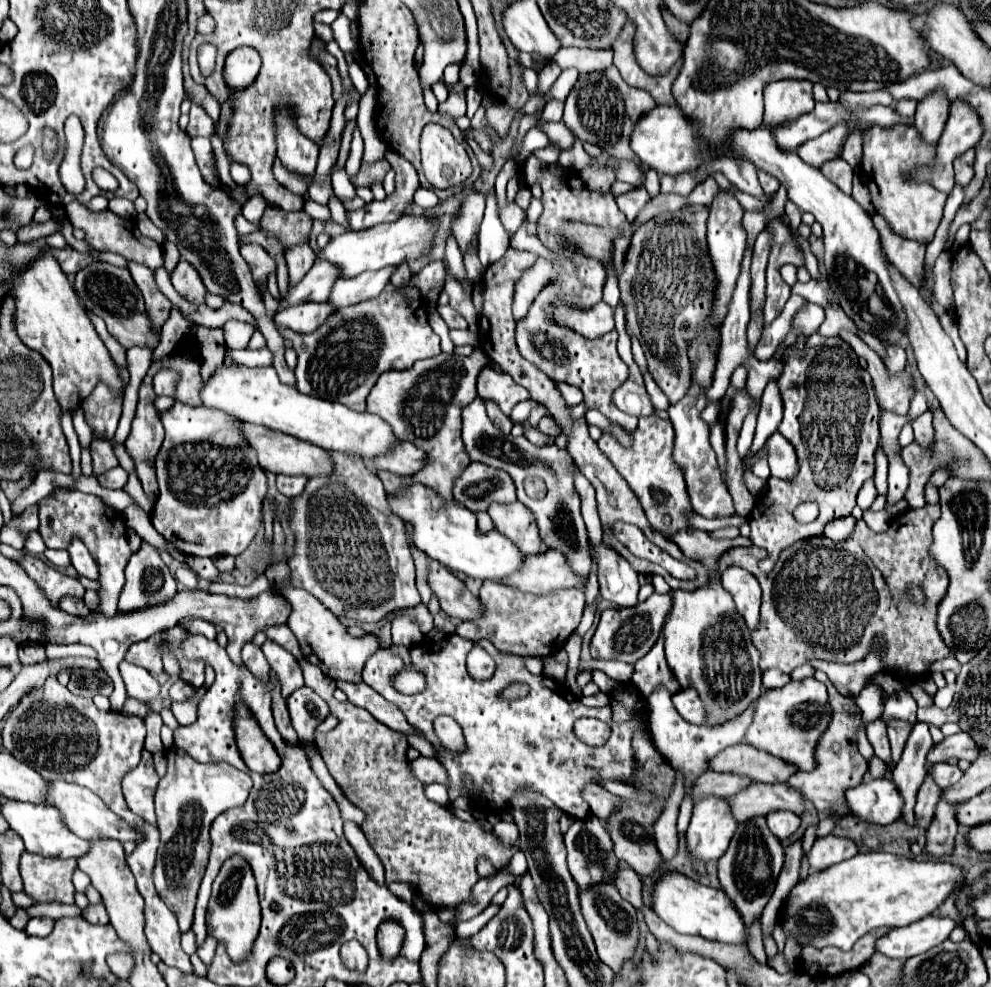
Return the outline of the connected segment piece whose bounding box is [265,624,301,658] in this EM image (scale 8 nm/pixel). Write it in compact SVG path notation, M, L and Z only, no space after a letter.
M283 624L283 626L271 626L271 628L265 628L265 634L269 640L281 644L285 650L289 650L295 658L301 658L301 650L299 650L299 642L297 638L293 636L293 632Z

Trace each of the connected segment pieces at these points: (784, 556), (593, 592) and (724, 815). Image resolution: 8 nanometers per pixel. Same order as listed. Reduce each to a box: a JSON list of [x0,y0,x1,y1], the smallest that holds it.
[[721,504,949,680],[584,563,599,604],[687,798,737,862]]

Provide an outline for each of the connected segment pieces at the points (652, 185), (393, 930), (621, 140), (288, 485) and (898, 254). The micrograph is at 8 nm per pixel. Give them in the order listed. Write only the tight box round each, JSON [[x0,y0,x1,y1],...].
[[645,170,659,196],[377,922,405,958],[563,66,655,166],[277,474,307,498],[873,214,927,286]]

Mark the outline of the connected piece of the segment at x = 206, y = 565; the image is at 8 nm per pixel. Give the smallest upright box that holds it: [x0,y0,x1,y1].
[187,555,218,582]

